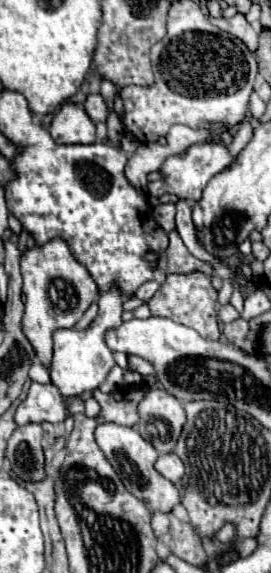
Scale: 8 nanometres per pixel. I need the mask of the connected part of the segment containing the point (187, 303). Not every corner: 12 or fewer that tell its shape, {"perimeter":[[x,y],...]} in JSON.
{"perimeter":[[201,272],[169,274],[153,316],[219,338],[215,288]]}

